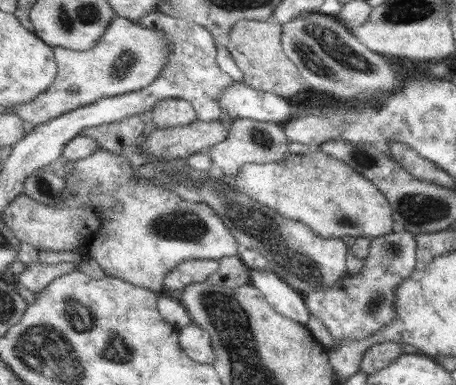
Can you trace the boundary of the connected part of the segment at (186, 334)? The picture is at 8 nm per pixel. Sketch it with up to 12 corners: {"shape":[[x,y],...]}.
{"shape":[[194,324],[178,331],[179,345],[201,364],[213,364],[211,338]]}

